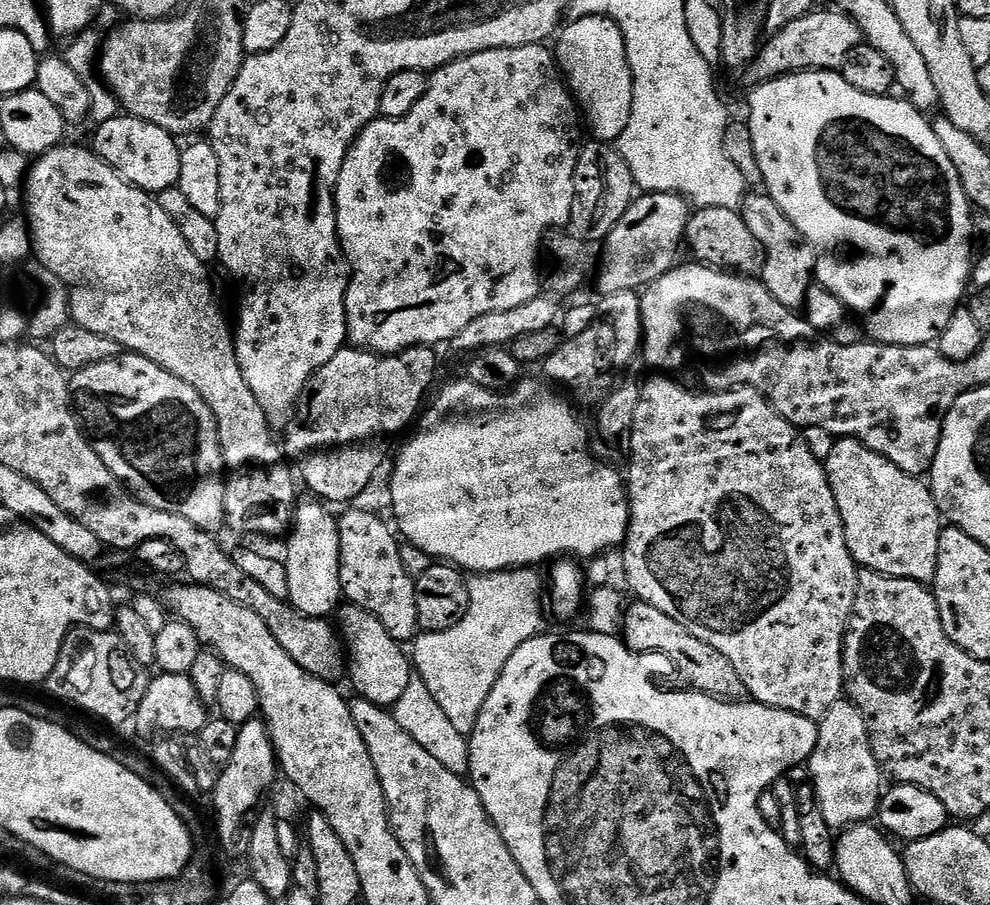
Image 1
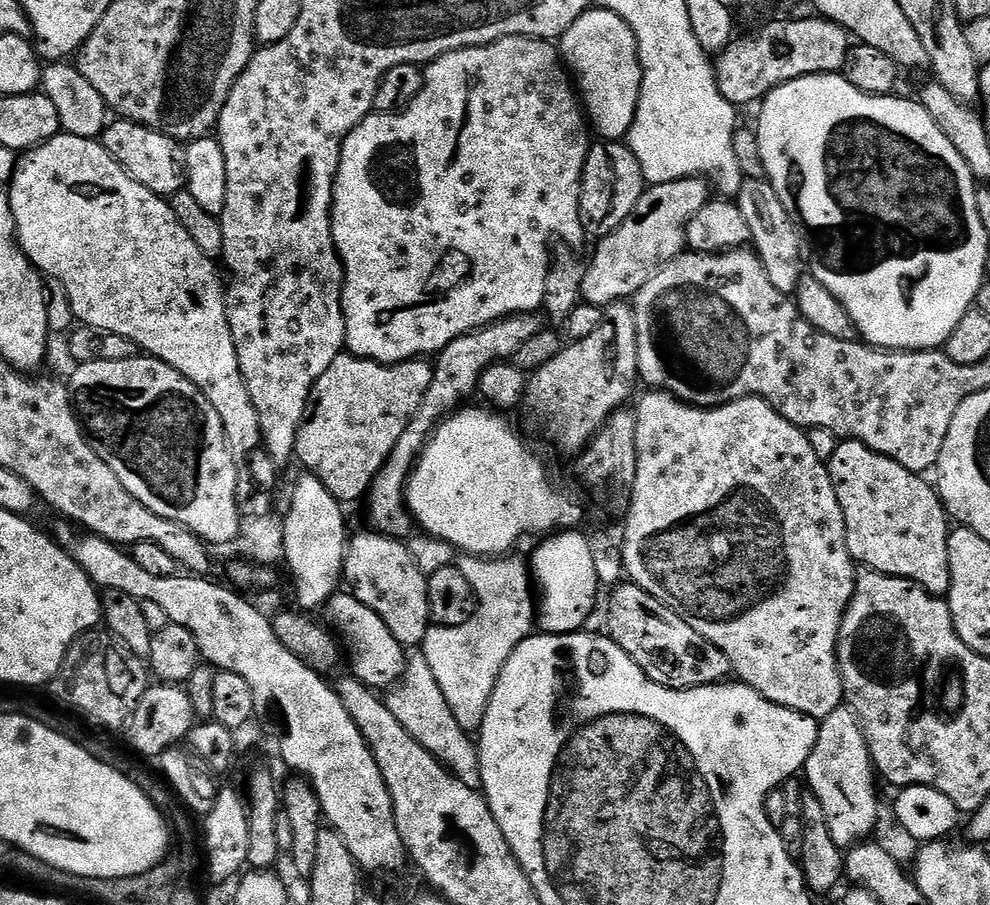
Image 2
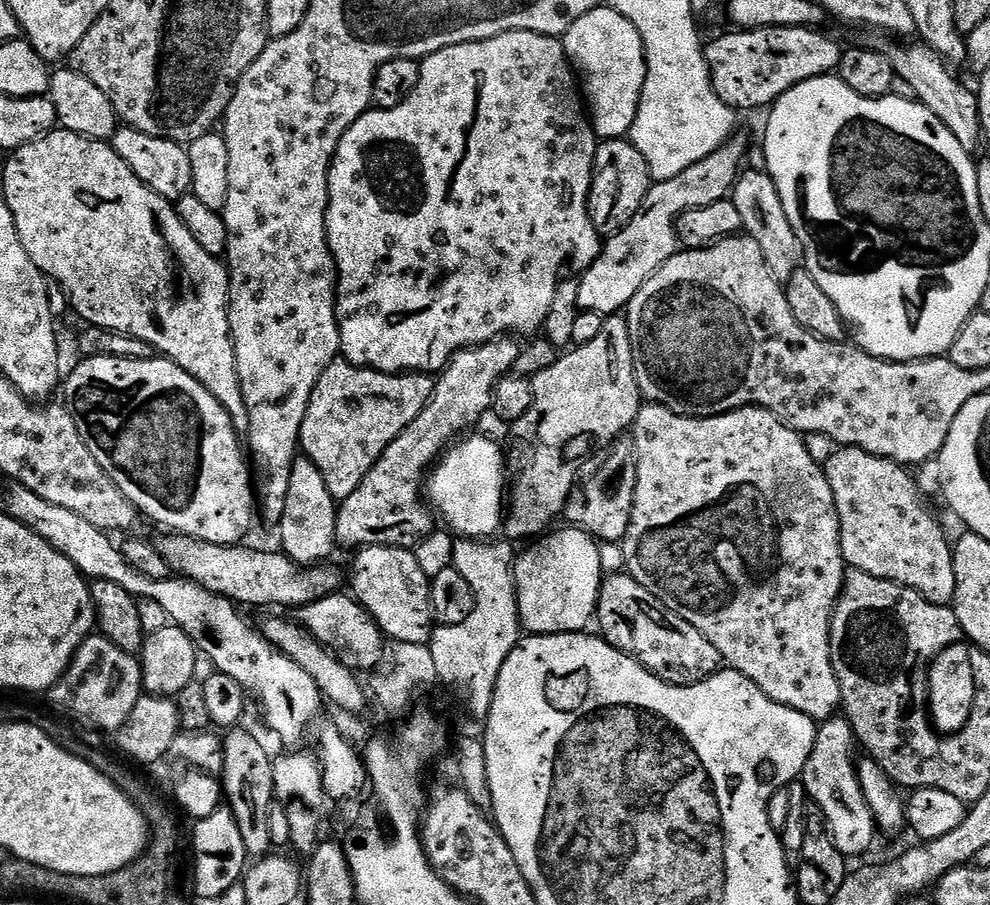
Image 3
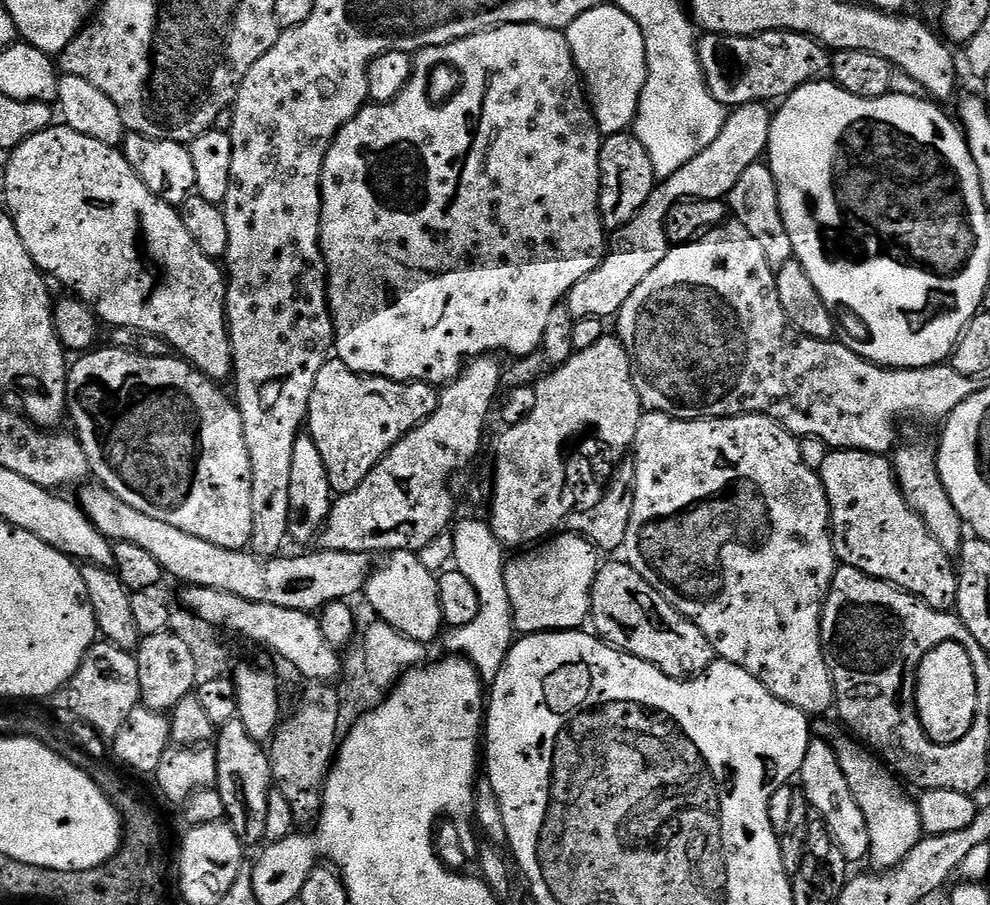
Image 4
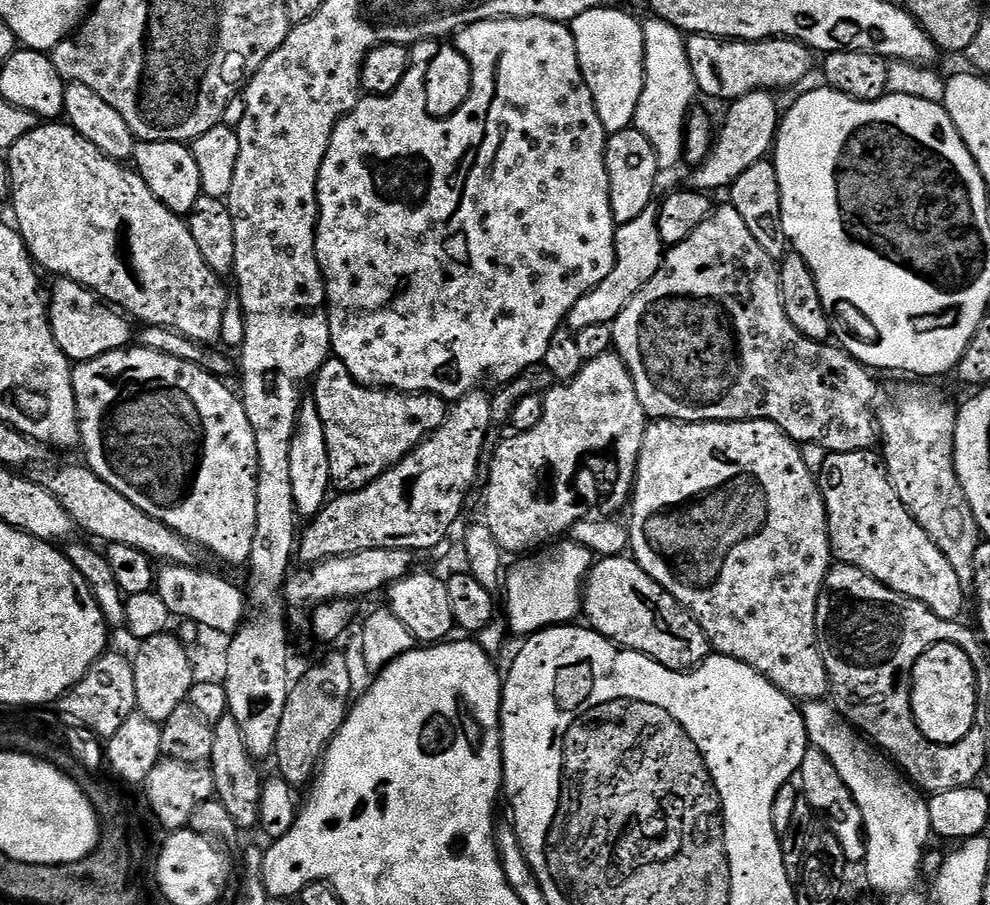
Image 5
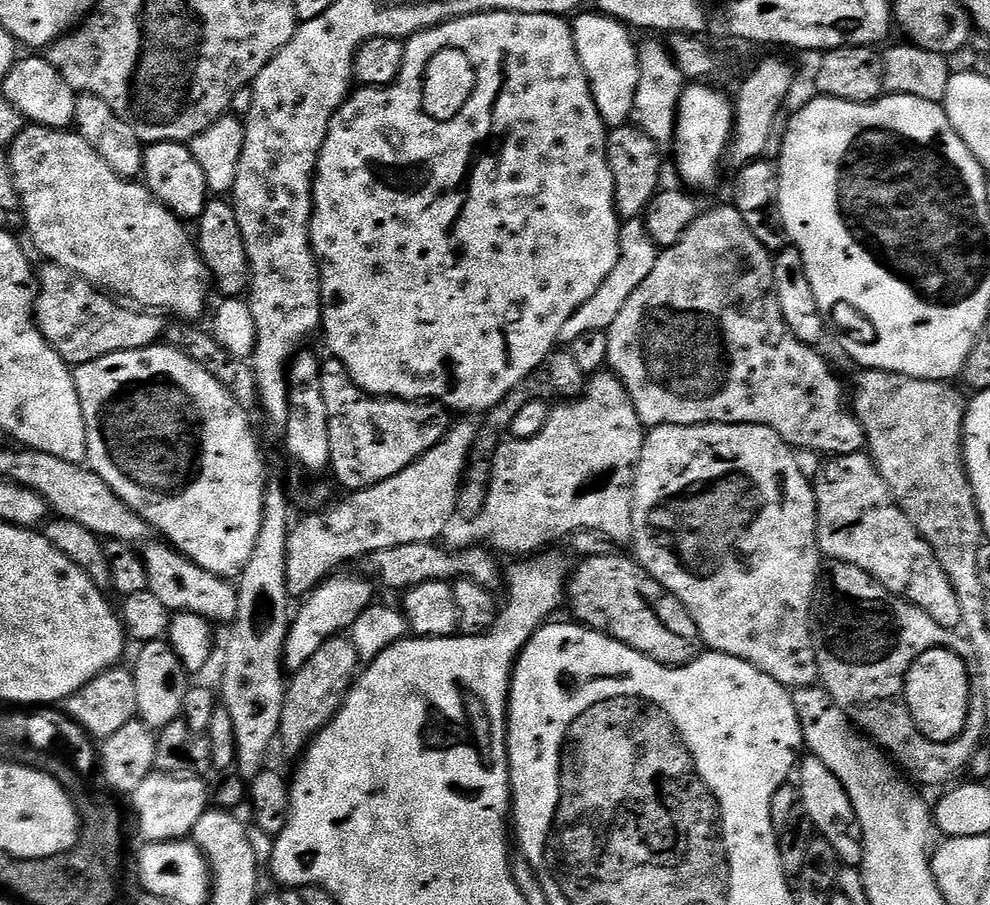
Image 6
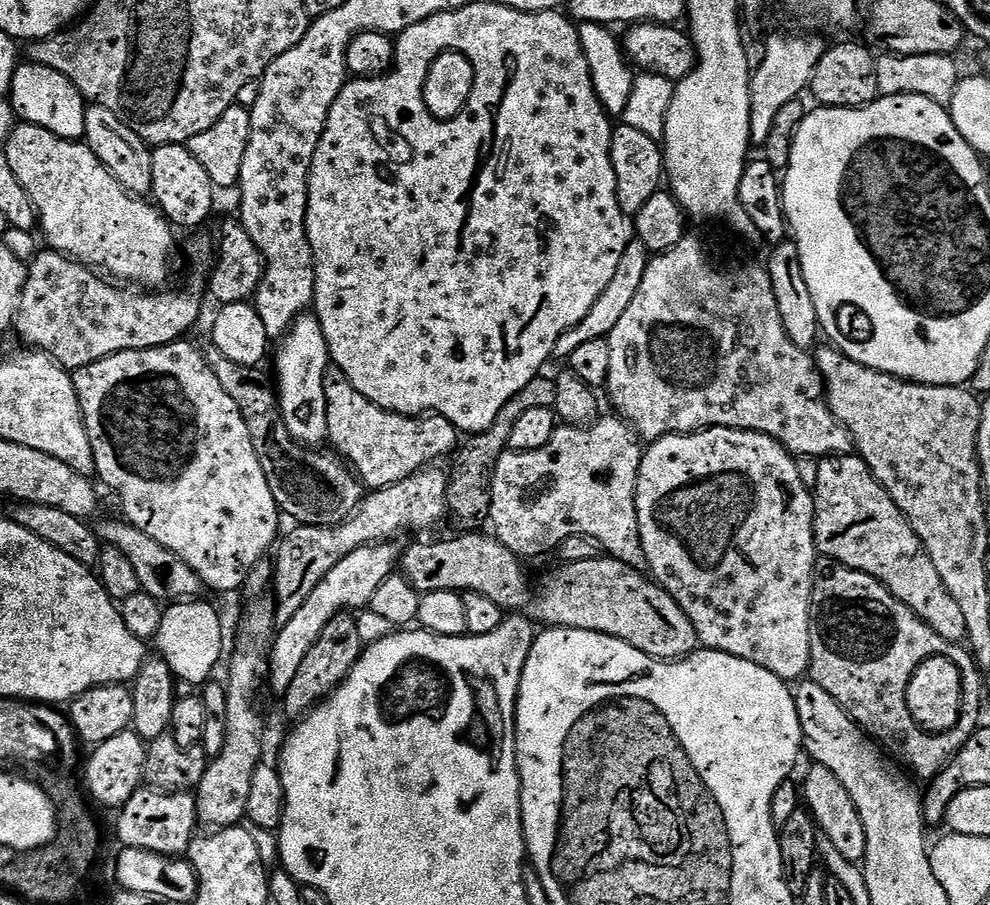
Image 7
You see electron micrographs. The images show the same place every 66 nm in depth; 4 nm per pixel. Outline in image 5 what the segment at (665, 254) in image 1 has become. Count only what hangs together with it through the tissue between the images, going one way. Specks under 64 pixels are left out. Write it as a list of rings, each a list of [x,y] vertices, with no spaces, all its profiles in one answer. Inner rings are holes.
[[[747,92],[742,98],[727,105],[724,125],[719,125],[718,135],[704,163],[695,165],[696,172],[690,180],[691,187],[697,192],[716,194],[719,188],[731,189],[732,183],[745,170],[750,170],[754,162],[765,159],[773,151],[776,143],[776,129],[782,119],[782,108],[776,105],[777,97],[770,92]],[[655,207],[642,210],[642,214],[634,218],[634,222],[619,225],[616,230],[614,270],[610,270],[610,274],[606,274],[606,278],[602,278],[602,282],[598,282],[594,290],[590,290],[585,296],[578,298],[578,302],[574,302],[566,321],[567,327],[577,333],[586,326],[612,324],[618,318],[618,314],[622,314],[622,310],[632,301],[634,294],[638,294],[638,290],[642,290],[642,286],[646,286],[646,282],[654,278],[654,274],[660,269],[660,263],[664,260],[665,251],[666,245],[658,234],[658,214]]]

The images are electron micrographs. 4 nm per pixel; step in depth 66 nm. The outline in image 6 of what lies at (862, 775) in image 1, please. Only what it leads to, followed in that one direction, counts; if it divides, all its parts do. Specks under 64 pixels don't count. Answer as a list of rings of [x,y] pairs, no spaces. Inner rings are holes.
[[[805,755],[798,764],[799,807],[806,810],[813,829],[834,846],[834,854],[838,854],[840,864],[846,868],[859,869],[864,862],[864,836],[860,833],[860,823],[856,817],[854,806],[850,802],[850,794],[846,794],[846,786],[834,778],[834,774],[818,758]]]

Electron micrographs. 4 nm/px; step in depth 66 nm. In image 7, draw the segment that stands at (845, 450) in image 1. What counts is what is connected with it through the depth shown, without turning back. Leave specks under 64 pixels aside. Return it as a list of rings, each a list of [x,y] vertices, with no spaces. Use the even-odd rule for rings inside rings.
[[[855,454],[823,457],[818,466],[818,482],[812,493],[812,501],[816,511],[816,550],[821,557],[829,556],[829,561],[865,572],[882,582],[882,586],[888,588],[889,594],[895,600],[903,602],[912,615],[917,616],[919,620],[925,620],[942,638],[960,642],[967,637],[966,618],[962,618],[958,602],[954,602],[946,586],[942,586],[942,578],[938,578],[938,570],[934,570],[934,562],[930,562],[918,534],[914,534],[914,530],[908,525],[908,519],[901,514],[890,494],[886,494],[886,490],[874,478],[862,457]]]

